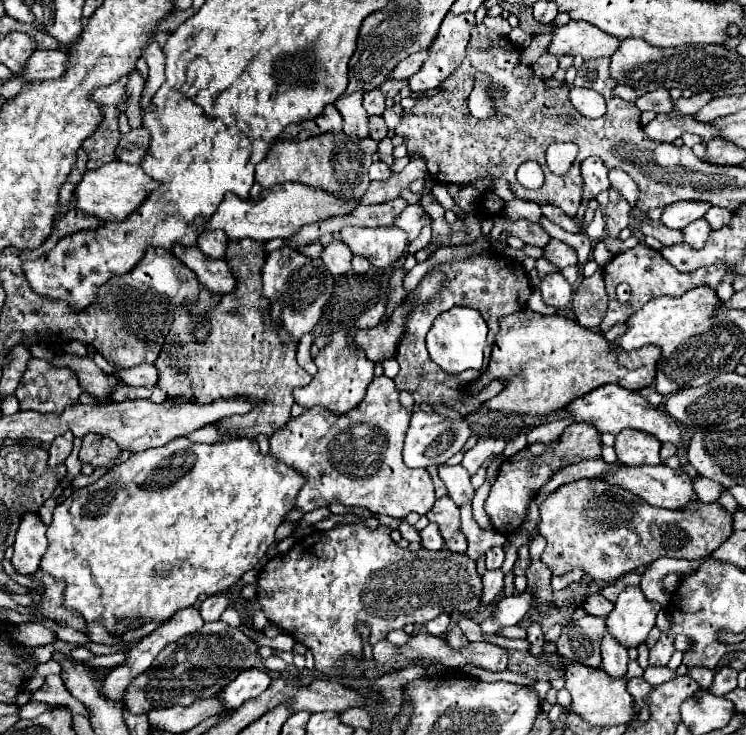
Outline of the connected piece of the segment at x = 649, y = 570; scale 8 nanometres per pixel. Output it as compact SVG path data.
M662 557L662 559L656 559L652 561L648 567L646 567L646 573L642 575L642 591L644 595L650 599L650 601L658 601L660 605L666 607L668 603L668 595L664 593L664 585L662 585L662 577L666 573L690 573L694 571L700 563L704 563L706 559L702 561L676 561L676 559L668 559L668 557Z

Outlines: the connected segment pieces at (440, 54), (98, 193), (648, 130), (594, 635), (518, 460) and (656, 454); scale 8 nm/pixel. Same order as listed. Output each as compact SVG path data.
M448 13L448 17L444 17L436 41L432 41L432 45L428 47L428 59L424 61L420 71L408 79L408 87L412 91L438 87L452 73L452 69L460 65L466 53L472 25L474 13Z
M112 161L108 165L98 167L96 171L84 173L84 179L76 187L76 205L80 211L94 215L102 221L124 221L156 189L158 189L158 181L148 177L140 165L130 165L124 161Z
M656 115L654 121L650 121L644 127L644 133L652 139L652 141L666 141L672 143L674 139L678 139L682 133L696 133L700 135L704 141L710 141L712 137L716 137L716 129L712 129L712 123L702 123L696 121L692 115L682 115L680 117L670 117L670 115Z
M584 615L562 627L556 647L570 663L582 663L588 667L600 667L600 639L604 635L606 621L602 617Z
M588 423L568 425L556 441L552 441L548 445L540 445L540 443L528 445L514 457L506 459L500 467L496 483L490 489L488 499L484 503L484 511L486 511L492 527L502 535L516 533L520 529L520 525L524 523L528 505L538 495L538 491L552 479L552 475L558 473L560 469L564 469L568 465L576 465L584 459L602 459L600 435Z
M624 429L624 433L616 435L614 449L624 465L660 465L660 441L650 433Z

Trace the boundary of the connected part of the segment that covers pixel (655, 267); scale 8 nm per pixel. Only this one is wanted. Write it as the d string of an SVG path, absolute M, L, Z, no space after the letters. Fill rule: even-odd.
M640 241L636 247L614 255L606 265L604 265L604 281L606 281L606 291L608 291L608 311L600 323L602 331L612 329L618 323L628 321L628 317L632 317L632 313L636 313L638 309L642 309L650 299L660 297L660 295L670 295L670 297L678 297L684 295L686 291L698 287L698 285L710 285L710 287L718 287L722 275L724 275L724 265L708 265L702 267L698 271L692 273L680 273L678 269L672 269L672 265L668 261L664 261L664 257L660 257L660 251L650 249L644 241ZM620 283L628 283L632 289L632 297L630 303L618 303L616 299L616 287Z

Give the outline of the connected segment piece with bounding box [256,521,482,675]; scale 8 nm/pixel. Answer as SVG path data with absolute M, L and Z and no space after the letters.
M366 521L338 523L328 531L314 531L296 541L296 545L282 557L272 557L258 573L258 603L266 619L292 635L298 643L306 645L316 659L316 671L332 675L334 665L352 655L362 657L362 637L358 633L358 623L370 627L370 643L378 643L392 629L402 629L408 623L424 625L436 619L440 613L472 613L482 605L482 577L476 571L476 563L462 553L450 549L418 553L410 549L400 549L392 537L392 529L378 525L370 529Z

